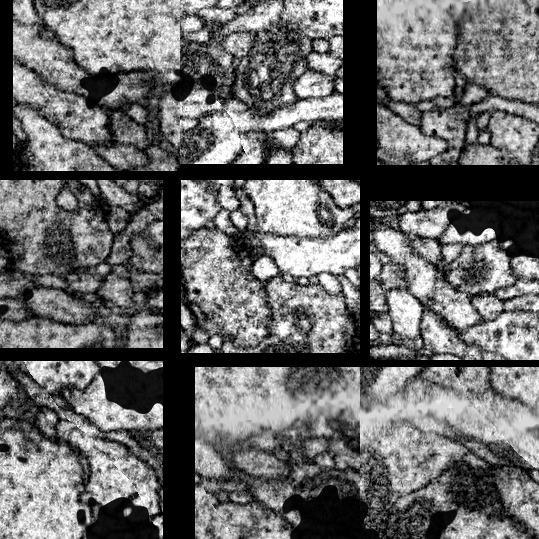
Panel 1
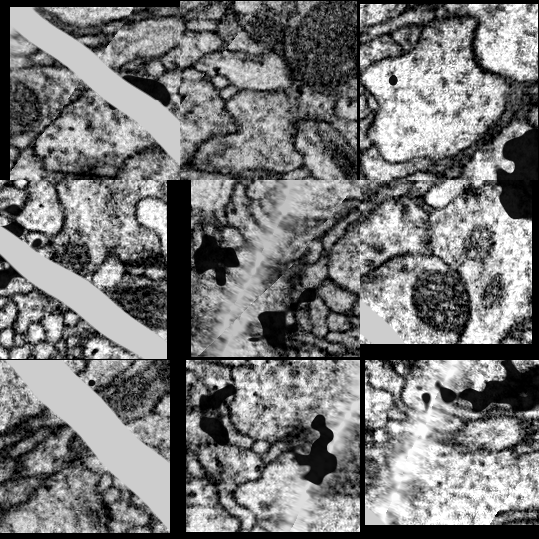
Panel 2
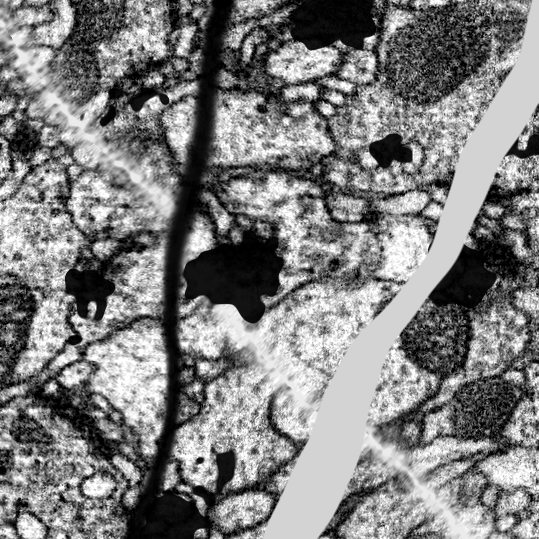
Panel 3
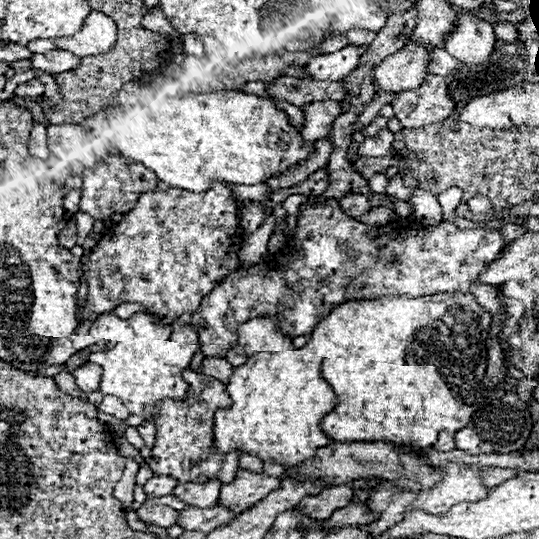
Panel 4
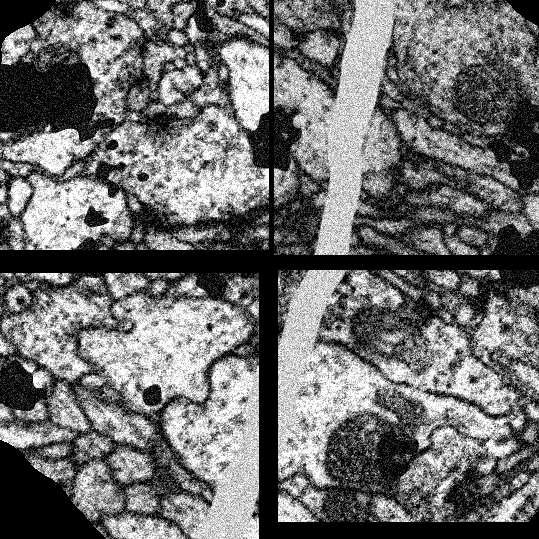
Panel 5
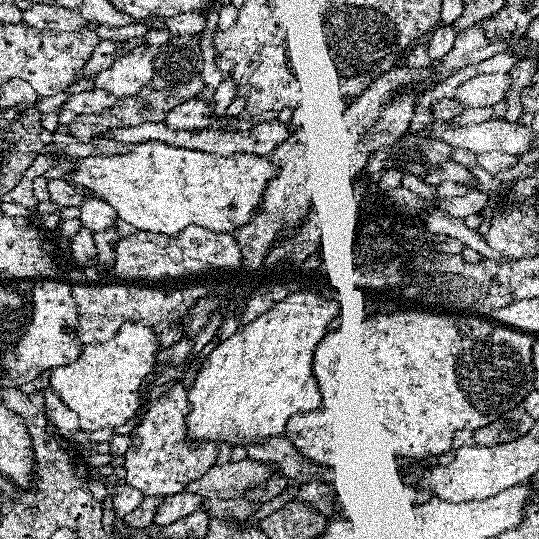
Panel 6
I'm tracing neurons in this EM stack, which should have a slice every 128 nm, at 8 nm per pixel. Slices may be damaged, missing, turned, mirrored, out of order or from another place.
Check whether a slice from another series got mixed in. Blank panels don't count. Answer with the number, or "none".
none

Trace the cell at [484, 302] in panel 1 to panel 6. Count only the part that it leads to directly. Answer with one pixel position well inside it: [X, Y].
[84, 104]

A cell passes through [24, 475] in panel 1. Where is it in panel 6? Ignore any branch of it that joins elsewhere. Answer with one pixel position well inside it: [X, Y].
[254, 384]

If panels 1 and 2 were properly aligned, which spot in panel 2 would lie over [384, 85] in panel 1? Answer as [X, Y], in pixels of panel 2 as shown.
[297, 436]

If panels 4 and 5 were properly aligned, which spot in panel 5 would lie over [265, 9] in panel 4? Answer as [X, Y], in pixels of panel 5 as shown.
[469, 70]

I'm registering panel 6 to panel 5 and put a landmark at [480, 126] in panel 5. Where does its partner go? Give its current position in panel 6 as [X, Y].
[361, 75]

